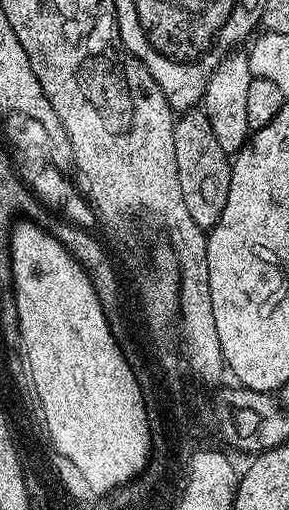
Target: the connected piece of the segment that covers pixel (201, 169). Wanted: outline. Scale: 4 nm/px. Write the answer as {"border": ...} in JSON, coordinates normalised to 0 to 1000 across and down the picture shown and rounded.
{"border":[[[644,218],[606,235],[602,286],[609,288],[609,343],[623,351],[623,382],[637,382],[637,406],[678,437],[723,453],[775,422],[775,398],[789,398],[796,365],[799,310],[761,288],[747,265],[734,259],[734,241],[720,241],[709,220]]]}

